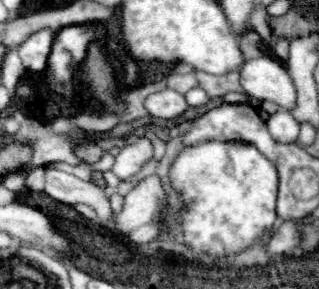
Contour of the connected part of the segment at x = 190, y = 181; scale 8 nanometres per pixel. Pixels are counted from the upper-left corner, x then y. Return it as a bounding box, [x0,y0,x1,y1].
[170,141,278,257]

